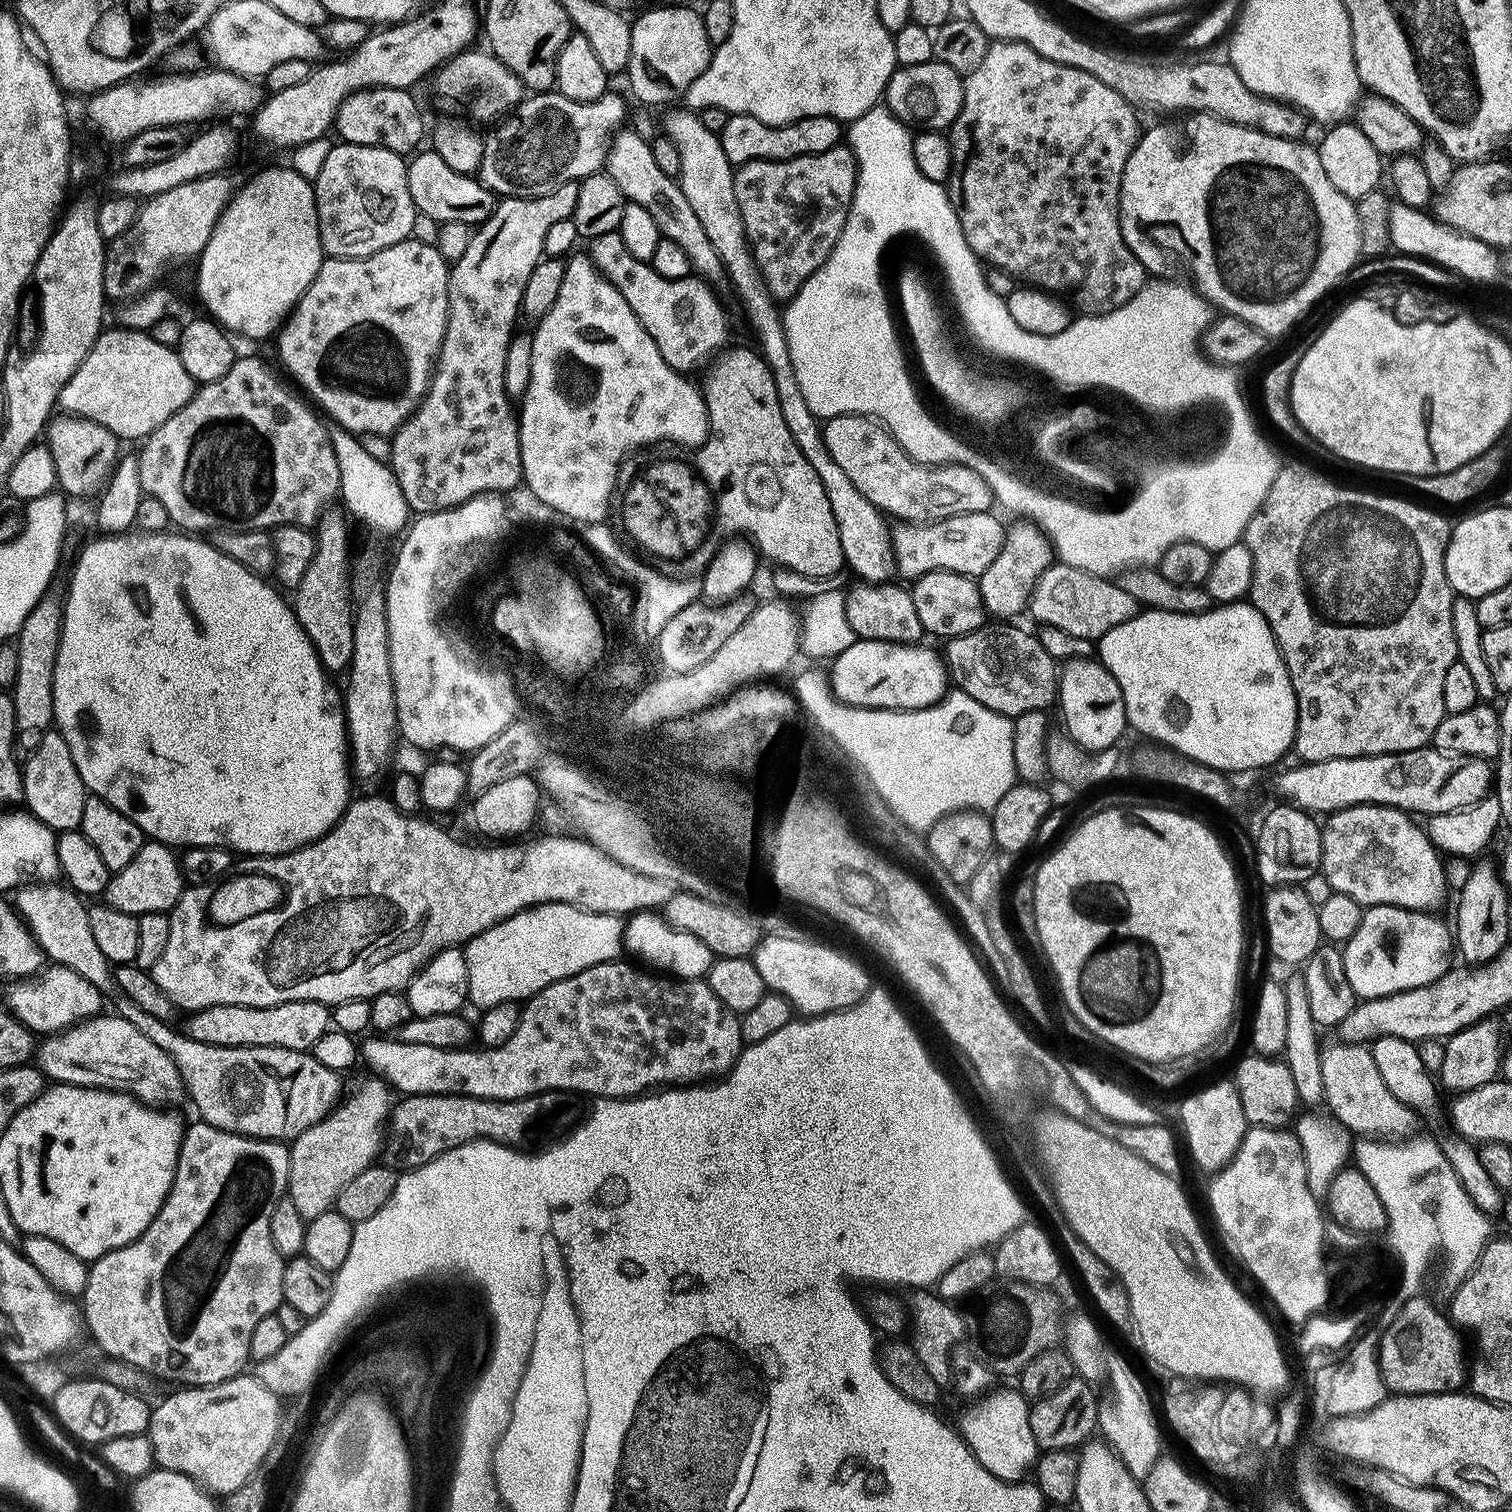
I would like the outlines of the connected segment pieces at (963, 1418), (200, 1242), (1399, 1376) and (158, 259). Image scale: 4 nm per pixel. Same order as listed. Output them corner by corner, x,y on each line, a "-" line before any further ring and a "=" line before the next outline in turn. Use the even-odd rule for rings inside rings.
993,1387
983,1396
973,1399
960,1412
958,1431
965,1444
974,1454
974,1458
990,1474
1000,1480
1020,1482
1029,1475
1030,1469
1035,1465
1038,1449
1034,1442
1034,1430
1030,1430
1028,1417
1029,1401
1023,1393
1012,1388
=
203,1122
189,1123
180,1140
180,1153
176,1159
176,1173
172,1179
172,1188
164,1205
158,1210
150,1226
134,1242
121,1248
110,1250
105,1256
91,1261
86,1290
82,1297
82,1320
92,1331
96,1344
103,1355
112,1356
122,1362
130,1362
130,1366
138,1366
149,1372
153,1378
177,1380
180,1386
199,1386
201,1384
221,1384
230,1378
241,1375
245,1371
244,1363
249,1363
250,1334
254,1334
254,1326
262,1322
262,1318
273,1315
276,1307
284,1303
282,1294
282,1274
285,1257
274,1250
274,1238
270,1238
270,1214
274,1214
274,1206
285,1199
290,1178
289,1145
283,1140
263,1140
260,1137
243,1136
240,1133
216,1129
=
1426,1297
1405,1299
1400,1305
1400,1313
1380,1339
1380,1373
1385,1389
1405,1396
1459,1389
1466,1380
1466,1344
1460,1341
1459,1335
1451,1319
1445,1313
1443,1316
=
228,174
203,176
194,182
186,182
182,186
174,186
174,190
166,190
162,194
143,201
136,213
136,220
120,237
107,245
104,254
104,295
109,301
125,302
133,297
140,297
157,287
164,276
164,271
171,264
180,264
183,260
199,257
204,251
206,242
224,212
224,208
232,200
238,184

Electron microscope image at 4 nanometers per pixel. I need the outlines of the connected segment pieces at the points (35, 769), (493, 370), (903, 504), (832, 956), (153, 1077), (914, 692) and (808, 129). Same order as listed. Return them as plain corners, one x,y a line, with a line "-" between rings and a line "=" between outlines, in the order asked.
50,730
44,735
42,742
38,742
34,751
27,753
22,764
22,775
23,803
27,811
31,812
34,818
38,818
38,822
42,822
57,834
79,829
82,822
82,806
89,793
78,774
78,766
74,766
70,746
66,746
66,738
62,738
59,730
=
573,182
558,186
545,196
501,199
492,211
492,217
471,233
462,258
451,265
448,274
448,325
440,353
436,356
428,392
412,417
390,437
390,467
413,513
456,508
470,498
483,496
485,492
508,494
516,483
519,485
523,481
520,426
504,381
506,354
517,331
516,315
519,317
522,312
520,303
526,282
530,282
534,266
538,266
544,256
546,234
554,222
572,218
579,190
579,183
=
857,412
830,416
823,421
822,431
830,458
834,458
850,482
858,486
858,494
865,496
885,517
897,516
897,521
909,524
930,524
933,520
945,520
967,512
987,512
993,507
990,486
976,471
964,464
920,464
913,456
906,454
891,432
873,417
859,416
=
765,935
755,948
754,963
766,988
784,996
804,1018
827,1016
843,1008
853,1008
870,991
868,972
858,961
807,938
795,941
=
101,1014
94,1016
91,1020
84,1020
81,1024
73,1024
72,1027
64,1029
63,1032
54,1032
51,1036
43,1037
43,1039
39,1041
38,1047
34,1053
35,1067
39,1068
49,1081
58,1084
77,1084
83,1088
108,1088
112,1092
124,1092
129,1096
132,1096
136,1101
140,1101
147,1106
176,1106
172,1104
178,1103
182,1098
184,1100
186,1096
185,1085
169,1054
166,1054
164,1050
160,1050
153,1041
147,1039
145,1035
138,1030
135,1024
126,1022
125,1018
122,1018
117,1014
109,1015
110,1016
107,1016
107,1014
=
857,639
849,648
836,652
836,661
830,670
832,694
843,704
856,708
883,708
885,710
911,710
913,708
929,708
943,700
949,691
950,672
942,661
936,657
932,648
920,648
919,643
891,644
881,640
=
732,114
718,135
728,161
739,166
751,160
789,160
799,156
822,154
841,143
842,124
829,116
802,118
792,124
767,124
753,116

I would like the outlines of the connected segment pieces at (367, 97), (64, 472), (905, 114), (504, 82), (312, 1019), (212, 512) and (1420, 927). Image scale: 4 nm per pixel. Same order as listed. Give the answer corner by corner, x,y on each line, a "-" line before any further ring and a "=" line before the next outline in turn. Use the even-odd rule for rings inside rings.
403,86
395,88
363,88
350,94
338,106
334,121
334,132
346,144
358,146
378,146
391,152
412,154
421,147
420,139
425,139
424,120
416,100
=
67,414
53,415
46,429
46,443
54,458
56,483
65,497
93,496
103,489
106,478
112,475
116,461
122,455
121,441
106,426
98,426
98,422
90,422
81,416
-
100,456
100,472
84,472
=
934,58
922,66
897,67
884,87
882,100
909,129
948,130
964,105
964,81
961,73
=
472,51
459,52
440,65
434,76
436,92
444,100
461,100
472,110
472,116
476,120
495,121
509,110
515,109
520,101
525,99
526,89
520,79
497,56
492,55
491,51
=
309,1000
282,1002
269,1008
219,1004
191,1013
187,1018
189,1020
182,1028
189,1038
222,1047
285,1047
286,1050
307,1052
330,1028
329,1005
=
237,355
234,366
230,366
230,370
226,370
222,378
209,384
199,385
196,393
190,398
190,402
186,402
186,406
182,406
178,414
166,418
166,422
162,422
162,426
158,426
158,430
151,432
143,441
144,449
138,452
138,478
141,493
158,498
158,502
166,506
169,521
177,529
188,534
275,530
287,524
296,524
299,528
311,529
320,519
321,513
331,505
328,503
332,499
334,501
337,499
340,491
340,471
338,470
338,458
334,454
328,437
329,429
320,425
321,417
299,395
297,396
272,373
272,368
266,361
259,360
256,356
=
1379,904
1363,913
1360,925
1343,945
1346,978
1361,1001
1378,999
1380,996
1411,988
1426,986
1443,975
1450,967
1448,955
1454,952
1454,932
1428,910
1415,912
1409,908
1395,908
1389,904

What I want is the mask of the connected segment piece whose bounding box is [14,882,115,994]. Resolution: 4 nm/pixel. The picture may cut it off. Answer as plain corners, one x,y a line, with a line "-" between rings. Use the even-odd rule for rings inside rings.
34,882
15,891
14,908
45,955
53,962
66,965
82,974
102,994
115,989
113,967
98,950
91,937
89,916
85,903
70,888
54,882

